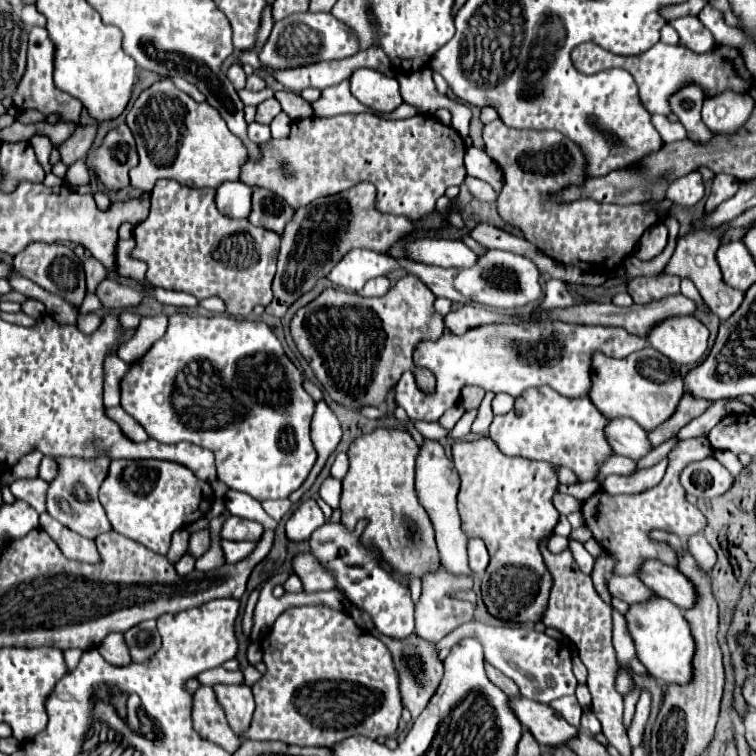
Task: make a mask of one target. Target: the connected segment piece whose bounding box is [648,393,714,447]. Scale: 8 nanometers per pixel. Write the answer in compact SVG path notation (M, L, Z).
M684 393L682 401L680 401L680 407L676 409L676 415L672 415L672 419L668 419L668 423L666 423L664 427L658 427L658 431L648 433L650 439L652 439L652 445L656 447L656 445L664 443L666 439L676 437L678 431L680 431L684 425L688 425L692 419L700 417L710 405L714 405L714 401L694 397L692 393Z

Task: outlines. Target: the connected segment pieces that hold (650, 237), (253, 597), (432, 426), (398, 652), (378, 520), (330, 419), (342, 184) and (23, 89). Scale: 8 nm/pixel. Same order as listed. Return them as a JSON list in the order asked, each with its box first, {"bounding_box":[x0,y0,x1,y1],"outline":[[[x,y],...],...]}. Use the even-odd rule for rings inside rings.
[{"bounding_box":[636,223,668,261],"outline":[[[656,223],[654,227],[650,227],[650,229],[642,235],[642,239],[640,239],[640,243],[638,243],[636,255],[638,255],[640,259],[648,261],[648,259],[660,255],[660,253],[664,251],[666,243],[668,243],[668,229],[666,229],[662,223]]]},{"bounding_box":[242,589,260,637],"outline":[[[255,589],[250,593],[244,611],[243,620],[242,620],[242,629],[243,629],[243,633],[247,637],[249,637],[251,633],[251,628],[253,625],[253,621],[252,621],[253,612],[259,598],[259,594],[260,594],[260,589]]]},{"bounding_box":[414,421,448,439],"outline":[[[438,421],[436,423],[414,423],[416,429],[422,433],[422,437],[428,437],[428,439],[444,439],[448,437],[448,429],[444,429]]]},{"bounding_box":[370,629,444,719],"outline":[[[372,629],[370,631],[374,637],[382,639],[382,643],[388,647],[390,655],[392,655],[392,661],[394,661],[394,667],[396,667],[396,673],[400,675],[400,695],[402,695],[402,705],[412,713],[412,719],[416,719],[424,707],[428,705],[430,697],[436,693],[440,681],[442,681],[442,675],[444,675],[444,665],[438,657],[438,651],[436,651],[436,643],[432,641],[426,641],[422,639],[420,635],[412,633],[404,639],[392,639],[388,635],[382,635],[380,631]]]},{"bounding_box":[342,427,438,577],"outline":[[[376,427],[374,431],[360,435],[352,441],[348,457],[350,469],[342,479],[342,521],[346,527],[354,527],[362,517],[368,519],[364,531],[364,543],[382,551],[384,559],[400,573],[414,573],[422,577],[424,571],[436,569],[438,551],[434,541],[434,529],[426,509],[418,501],[414,487],[414,463],[418,443],[404,429]]]},{"bounding_box":[290,401,342,503],"outline":[[[318,401],[316,403],[316,413],[314,413],[314,419],[312,419],[312,443],[318,451],[318,461],[314,463],[308,479],[302,483],[302,487],[290,495],[290,501],[296,503],[314,483],[314,479],[318,477],[318,473],[322,471],[326,459],[330,457],[330,453],[336,449],[336,445],[340,443],[340,437],[342,437],[342,429],[340,429],[340,423],[336,419],[336,415],[332,413],[332,409],[326,405],[326,401]]]},{"bounding_box":[240,113,466,219],"outline":[[[346,113],[334,117],[300,119],[292,123],[292,133],[288,139],[272,139],[272,143],[262,145],[262,153],[262,161],[254,163],[252,159],[248,159],[248,163],[244,163],[240,181],[246,185],[258,185],[276,191],[276,195],[284,197],[284,201],[294,209],[304,207],[318,197],[346,191],[358,181],[370,181],[376,185],[376,207],[382,213],[420,219],[434,209],[436,199],[444,195],[450,185],[462,185],[466,177],[466,147],[462,137],[452,127],[426,113],[418,113],[408,119],[384,119],[374,113]],[[282,169],[290,171],[292,175],[286,177]]]},{"bounding_box":[12,27,82,121],"outline":[[[34,27],[30,31],[30,41],[28,41],[28,65],[26,65],[26,73],[24,79],[20,81],[20,87],[16,89],[16,95],[12,95],[14,105],[18,111],[24,109],[38,109],[42,115],[50,115],[50,113],[60,113],[64,121],[78,121],[80,119],[80,111],[82,111],[82,103],[72,97],[66,95],[64,91],[54,87],[54,55],[56,55],[56,47],[52,43],[52,39],[48,37],[46,29]]]}]

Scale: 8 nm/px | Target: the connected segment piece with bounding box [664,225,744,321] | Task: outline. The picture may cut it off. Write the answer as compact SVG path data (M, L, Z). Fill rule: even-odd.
M726 225L716 231L716 233L706 233L706 231L694 231L694 233L688 233L684 237L678 239L676 243L676 251L672 255L672 259L668 261L668 265L664 267L664 273L666 275L678 275L678 277L690 277L696 285L696 289L700 291L702 299L706 301L706 305L710 307L712 313L716 313L722 321L726 321L730 315L736 313L736 309L740 307L742 299L744 299L744 293L742 291L736 291L732 287L728 287L722 279L722 273L720 273L720 267L718 267L718 261L716 261L716 251L720 247L720 233L726 229Z

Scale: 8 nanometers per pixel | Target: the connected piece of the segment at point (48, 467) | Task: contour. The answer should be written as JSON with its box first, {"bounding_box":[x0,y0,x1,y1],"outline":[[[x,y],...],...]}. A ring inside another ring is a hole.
{"bounding_box":[40,457,58,483],"outline":[[[46,457],[46,459],[40,463],[40,477],[50,483],[52,479],[56,479],[56,475],[58,475],[58,463],[56,463],[54,459]]]}

